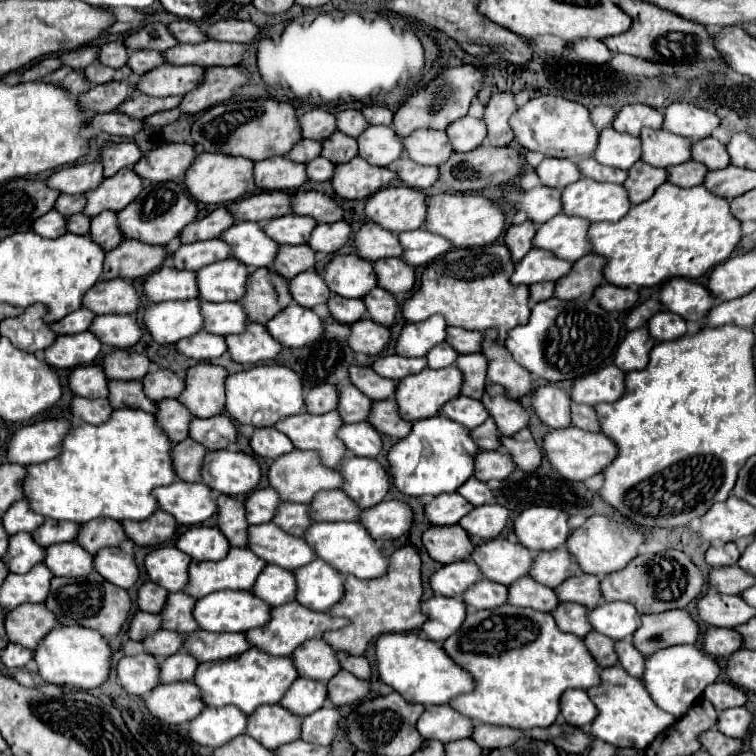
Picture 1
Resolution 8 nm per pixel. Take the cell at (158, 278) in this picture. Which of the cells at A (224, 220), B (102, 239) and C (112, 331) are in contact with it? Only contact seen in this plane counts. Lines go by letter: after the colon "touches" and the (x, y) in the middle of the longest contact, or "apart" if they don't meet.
A: apart
B: apart
C: apart

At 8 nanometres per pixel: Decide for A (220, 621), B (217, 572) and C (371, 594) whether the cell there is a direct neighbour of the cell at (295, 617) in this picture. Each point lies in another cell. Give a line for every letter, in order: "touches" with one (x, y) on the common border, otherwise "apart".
A: touches (262, 624)
B: apart
C: touches (338, 628)

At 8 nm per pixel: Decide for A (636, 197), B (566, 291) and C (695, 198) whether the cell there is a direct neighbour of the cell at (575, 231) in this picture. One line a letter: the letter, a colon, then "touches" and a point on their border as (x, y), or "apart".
A: apart
B: touches (580, 257)
C: touches (588, 238)

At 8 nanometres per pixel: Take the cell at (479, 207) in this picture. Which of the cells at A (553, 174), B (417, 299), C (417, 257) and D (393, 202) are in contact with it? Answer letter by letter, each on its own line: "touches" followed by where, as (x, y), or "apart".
A: apart
B: touches (472, 246)
C: touches (439, 234)
D: touches (426, 211)

